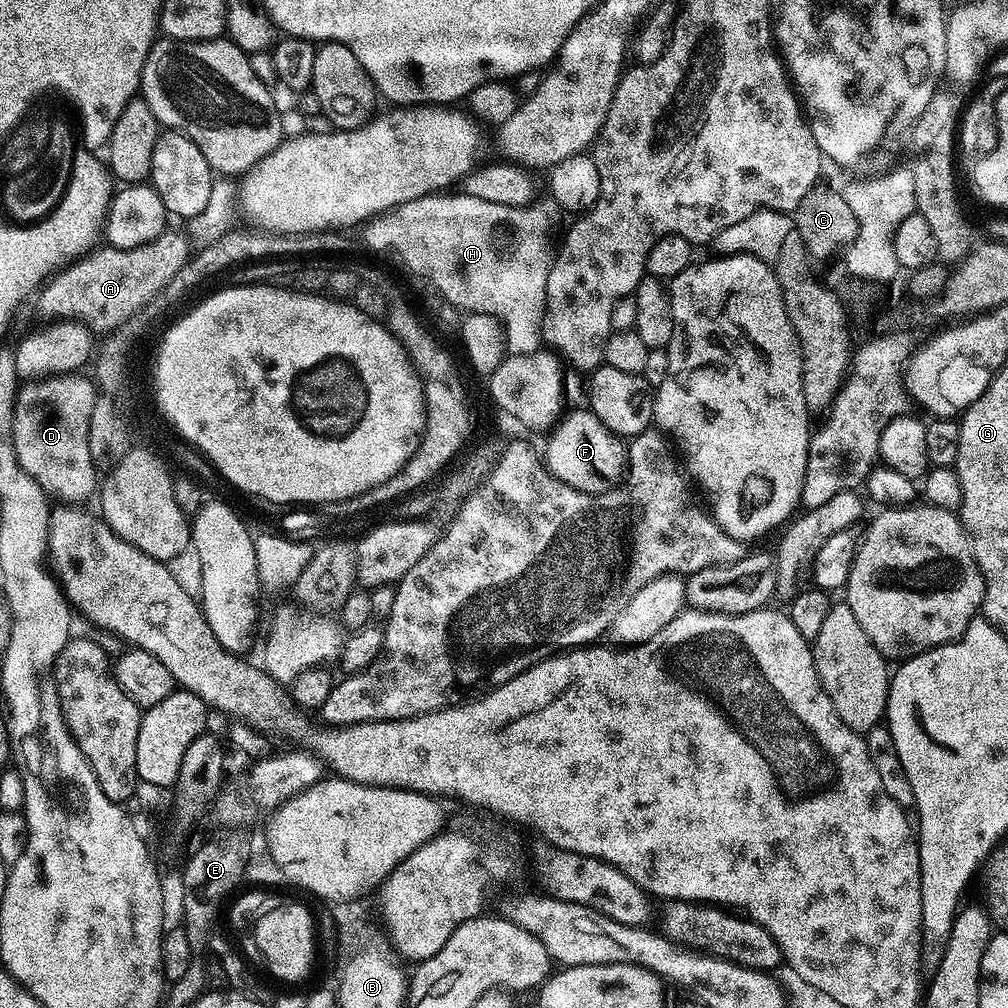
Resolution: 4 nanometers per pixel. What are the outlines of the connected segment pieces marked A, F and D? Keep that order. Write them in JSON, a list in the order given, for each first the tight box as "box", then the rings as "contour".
[{"box":[35,230,190,333],"contour":[[[166,230],[154,242],[146,242],[133,248],[113,248],[100,246],[73,260],[67,268],[60,269],[35,293],[36,308],[45,316],[48,322],[75,322],[84,325],[93,333],[111,333],[125,324],[136,312],[141,312],[149,302],[157,299],[163,293],[165,286],[182,270],[182,266],[190,258],[190,242],[183,231]]]},{"box":[542,406,628,494],"contour":[[[581,406],[577,412],[570,412],[551,429],[547,437],[548,449],[543,449],[542,459],[559,480],[574,490],[589,494],[609,492],[626,475],[628,449],[625,441],[604,426],[587,407]]]},{"box":[14,374,98,506],"contour":[[[84,374],[49,376],[25,383],[16,393],[14,450],[22,470],[42,486],[49,497],[68,506],[93,499],[98,488],[98,469],[90,458],[90,414],[94,410],[97,385]]]}]

